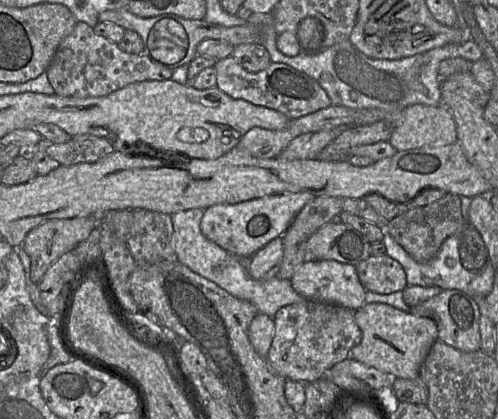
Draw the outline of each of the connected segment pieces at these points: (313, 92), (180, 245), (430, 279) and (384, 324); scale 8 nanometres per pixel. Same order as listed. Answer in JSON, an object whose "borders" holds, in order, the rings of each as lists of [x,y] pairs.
{"borders":[[[[232,55],[218,59],[214,65],[217,87],[232,98],[271,108],[291,118],[314,113],[331,105],[331,100],[319,83],[285,63],[273,62],[259,72],[245,70]]],[[[193,208],[170,214],[173,223],[172,245],[179,262],[214,282],[232,296],[251,302],[259,313],[272,318],[280,308],[305,300],[294,290],[291,280],[281,279],[278,276],[267,280],[253,279],[246,268],[246,260],[249,259],[240,259],[207,239],[200,228],[203,210]]],[[[381,226],[382,233],[383,233],[383,243],[386,248],[386,254],[390,256],[391,258],[395,259],[398,261],[406,274],[406,281],[407,281],[407,286],[422,286],[422,287],[429,287],[429,286],[438,286],[442,290],[449,290],[449,289],[457,289],[461,290],[465,293],[467,293],[469,289],[469,283],[470,281],[474,278],[474,276],[480,272],[482,269],[478,271],[470,271],[467,270],[463,267],[460,259],[460,254],[459,254],[459,246],[460,246],[460,239],[458,236],[450,236],[448,237],[442,244],[440,251],[438,255],[432,259],[430,262],[421,264],[416,262],[394,239],[393,237],[389,234],[385,226]]],[[[386,303],[364,304],[355,311],[355,321],[361,330],[362,338],[360,343],[351,349],[348,358],[393,377],[419,377],[422,363],[434,342],[438,340],[438,329],[434,320],[405,313]]]]}

